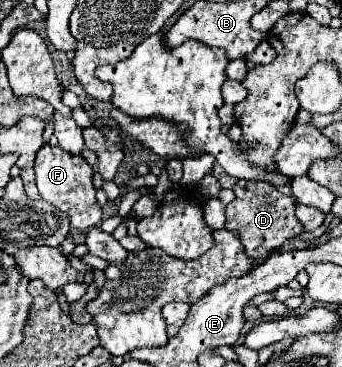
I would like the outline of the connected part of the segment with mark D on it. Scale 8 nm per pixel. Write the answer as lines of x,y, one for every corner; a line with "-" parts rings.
237,179
237,183
233,185
233,193
235,193
235,201
225,205
225,217
227,217
225,229
239,235
249,257
263,259
285,239
305,233
305,227
295,217
295,207
297,207
295,199
279,193
271,183

